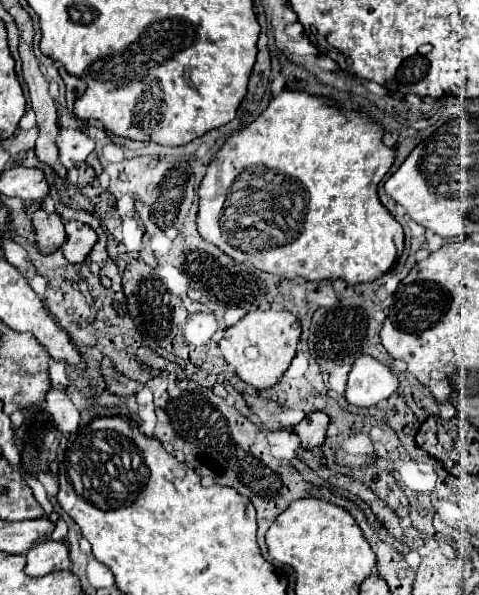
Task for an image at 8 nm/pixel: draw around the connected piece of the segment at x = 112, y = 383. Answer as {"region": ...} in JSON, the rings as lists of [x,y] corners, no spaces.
{"region":[[[109,358],[101,360],[101,376],[105,380],[107,390],[113,392],[113,394],[117,394],[117,396],[131,396],[131,394],[137,394],[143,388],[139,382],[129,380],[121,372],[117,372]]]}

